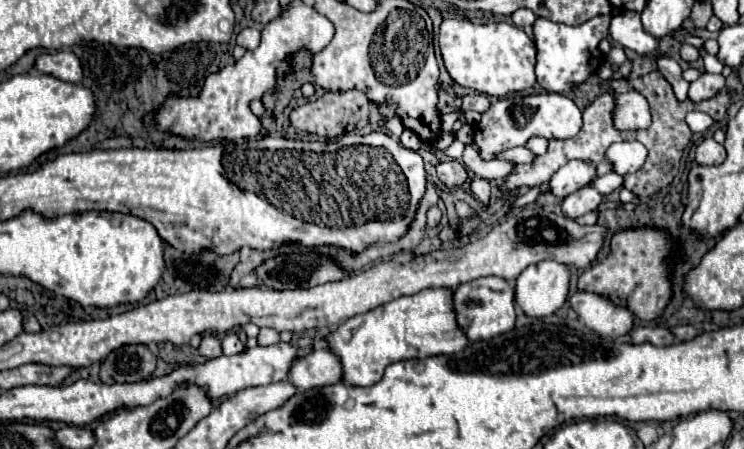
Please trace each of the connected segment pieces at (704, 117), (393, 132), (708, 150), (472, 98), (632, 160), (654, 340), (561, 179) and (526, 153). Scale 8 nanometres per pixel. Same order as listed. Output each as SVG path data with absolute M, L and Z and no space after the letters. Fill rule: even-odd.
M690 112L686 116L686 124L690 126L692 132L706 132L708 128L714 126L714 120L706 112Z
M394 116L394 118L384 120L384 122L382 122L382 128L386 128L386 130L390 132L390 136L392 136L394 140L398 140L400 134L402 134L402 130L404 130L404 124L402 124L402 120L400 120L398 116Z
M704 138L704 142L696 148L696 162L706 166L718 166L726 160L726 150L722 144L714 142L714 138Z
M468 94L468 96L464 96L462 108L464 110L478 110L478 112L482 112L482 110L488 110L490 105L490 100L484 94Z
M618 142L608 150L608 160L614 164L614 172L618 172L620 176L640 170L646 158L648 150L640 142Z
M640 326L640 328L634 328L630 332L630 344L642 344L642 342L650 342L654 346L670 346L676 340L668 328Z
M570 160L564 164L548 182L550 192L558 198L566 198L568 194L584 188L584 184L592 182L596 172L592 172L592 164L584 164L582 160Z
M510 148L510 150L504 150L504 152L498 152L496 154L498 160L506 160L506 162L514 162L514 164L520 164L520 162L532 162L534 160L534 154L526 148Z

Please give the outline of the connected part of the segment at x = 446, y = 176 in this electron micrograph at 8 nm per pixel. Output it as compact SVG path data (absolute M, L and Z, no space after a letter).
M444 162L438 166L438 178L448 188L454 188L454 186L462 186L468 180L468 174L460 162Z

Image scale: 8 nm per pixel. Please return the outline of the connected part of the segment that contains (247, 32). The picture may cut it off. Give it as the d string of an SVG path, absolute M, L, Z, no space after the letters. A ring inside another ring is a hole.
M244 28L236 36L236 44L242 48L256 48L260 44L260 30L256 28Z

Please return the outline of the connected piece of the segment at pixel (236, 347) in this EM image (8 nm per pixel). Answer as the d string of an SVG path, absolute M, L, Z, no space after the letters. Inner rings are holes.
M226 332L222 336L222 350L224 350L226 356L230 356L230 354L236 354L236 352L242 352L244 350L244 344L236 336L236 332Z

